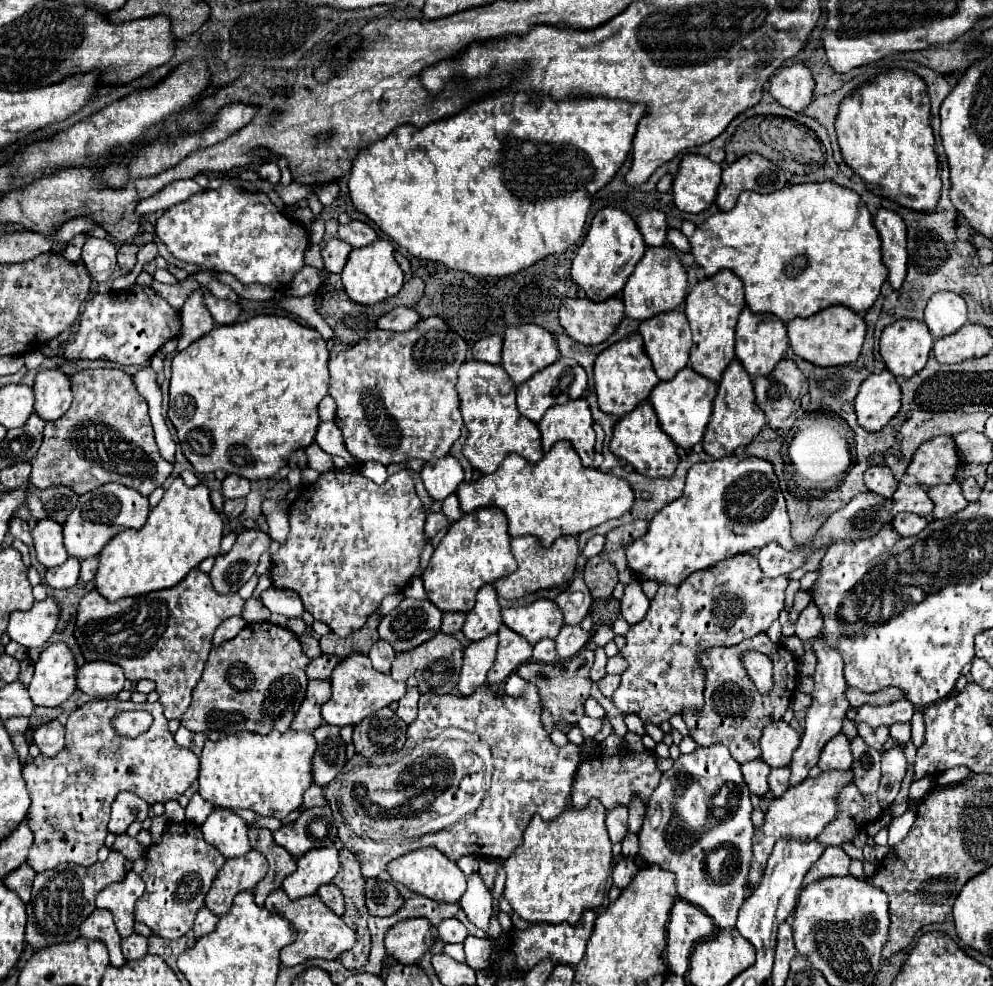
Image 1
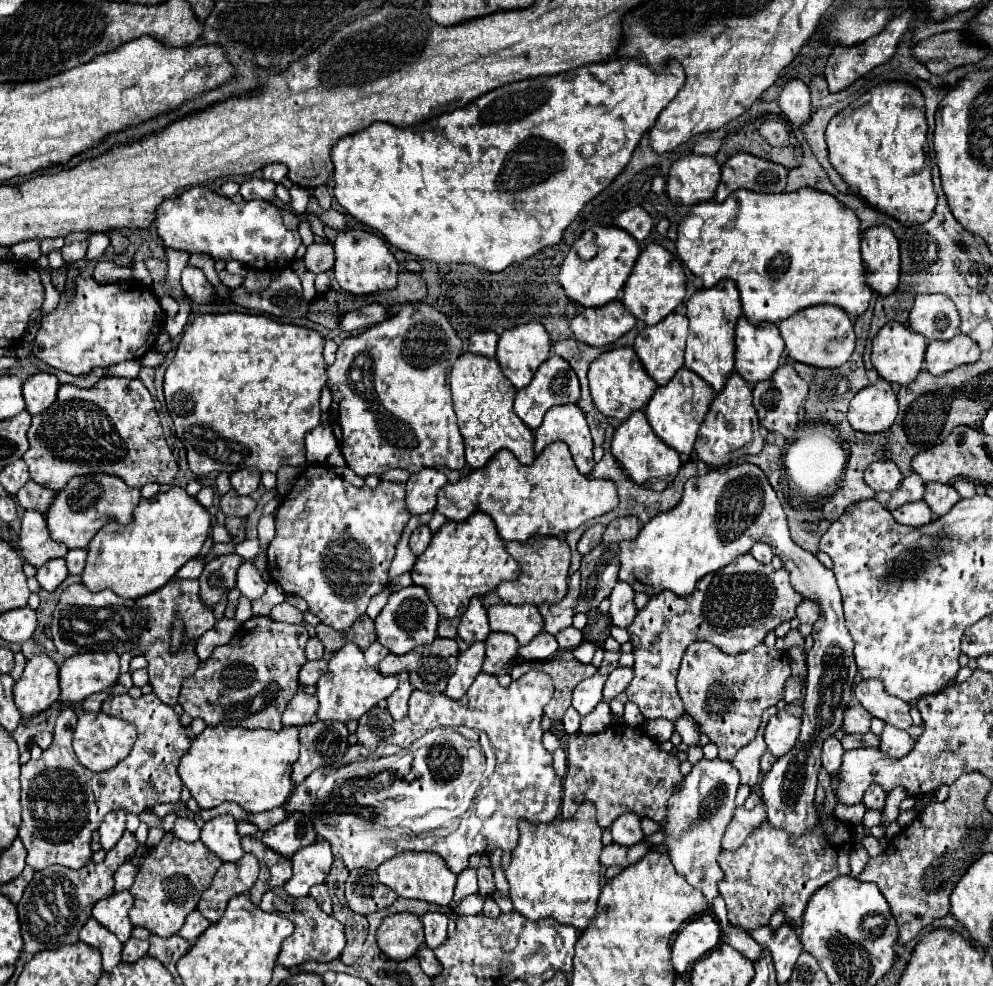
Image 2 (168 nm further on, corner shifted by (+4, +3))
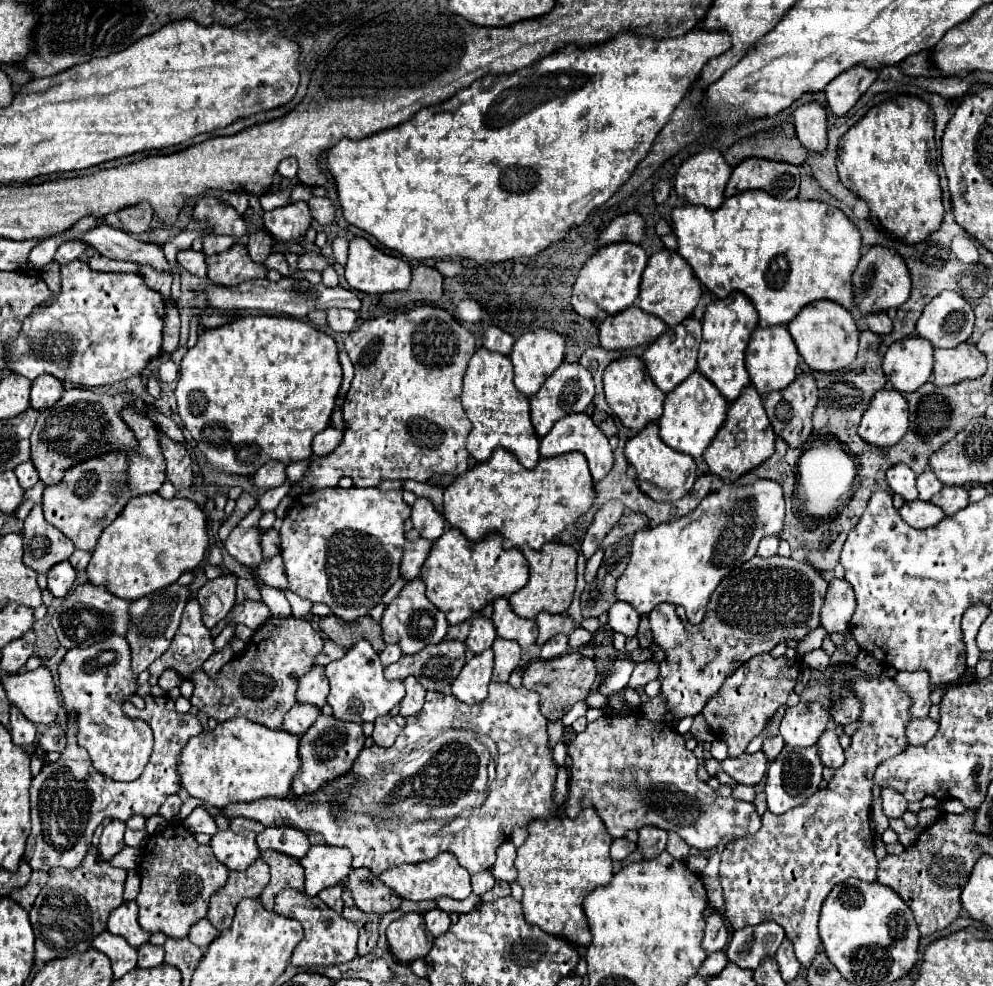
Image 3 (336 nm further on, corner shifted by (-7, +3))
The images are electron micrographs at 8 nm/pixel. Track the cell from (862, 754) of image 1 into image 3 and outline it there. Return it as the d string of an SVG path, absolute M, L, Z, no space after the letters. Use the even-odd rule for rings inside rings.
M885 787L881 791L881 803L883 803L883 813L887 817L901 817L907 811L907 801L903 795L899 795L895 789Z

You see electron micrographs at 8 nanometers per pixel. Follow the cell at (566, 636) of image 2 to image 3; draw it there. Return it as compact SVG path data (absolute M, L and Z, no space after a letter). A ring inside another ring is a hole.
M577 627L577 629L569 635L569 647L571 647L571 649L581 649L581 647L585 647L585 645L589 645L589 643L591 643L591 633L585 631L583 627Z

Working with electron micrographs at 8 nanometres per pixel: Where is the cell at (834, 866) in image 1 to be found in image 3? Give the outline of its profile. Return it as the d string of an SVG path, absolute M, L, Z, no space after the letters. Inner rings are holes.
M771 921L755 927L743 927L733 931L733 937L727 945L727 957L743 969L757 969L765 955L775 955L783 939L783 927L773 927Z

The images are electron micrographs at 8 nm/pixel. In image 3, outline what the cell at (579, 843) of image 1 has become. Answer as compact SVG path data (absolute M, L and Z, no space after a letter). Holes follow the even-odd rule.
M593 807L583 809L575 819L557 815L553 819L535 819L527 825L529 837L517 849L517 883L523 887L523 913L527 923L539 925L549 935L561 935L575 945L591 943L591 929L583 915L583 899L613 877L609 857L611 835Z

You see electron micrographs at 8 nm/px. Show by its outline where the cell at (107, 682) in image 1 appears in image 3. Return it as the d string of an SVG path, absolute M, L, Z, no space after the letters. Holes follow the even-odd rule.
M111 635L87 649L75 647L67 651L59 665L59 687L63 707L77 713L77 743L87 749L93 767L113 781L135 781L151 757L153 735L147 723L131 719L121 711L121 703L137 689L137 681L131 673L129 643L123 637Z

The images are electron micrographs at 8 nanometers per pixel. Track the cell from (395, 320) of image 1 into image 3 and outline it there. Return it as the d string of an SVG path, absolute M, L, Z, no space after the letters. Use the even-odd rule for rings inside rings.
M329 309L327 311L327 323L333 331L345 331L351 333L357 323L357 313L351 309Z

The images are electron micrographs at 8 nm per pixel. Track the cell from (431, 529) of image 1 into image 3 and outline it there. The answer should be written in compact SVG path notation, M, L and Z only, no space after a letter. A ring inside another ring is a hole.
M417 539L417 541L407 541L403 547L403 561L401 561L401 575L405 577L405 581L411 581L415 577L419 577L419 569L423 565L423 561L427 559L429 551L431 551L431 541L429 539Z

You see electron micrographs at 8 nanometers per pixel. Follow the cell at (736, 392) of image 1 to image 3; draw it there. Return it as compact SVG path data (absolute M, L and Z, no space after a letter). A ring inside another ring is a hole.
M747 385L741 391L741 395L729 405L727 419L721 425L715 439L711 441L711 445L705 449L703 459L707 461L709 471L713 475L719 475L721 479L735 481L739 475L757 467L773 453L775 453L775 431L767 419L765 409L763 409L759 391L755 391L755 387L751 387L751 385Z

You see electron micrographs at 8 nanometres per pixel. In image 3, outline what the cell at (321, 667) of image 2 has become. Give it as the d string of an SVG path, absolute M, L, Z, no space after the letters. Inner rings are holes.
M315 665L309 673L305 673L299 679L297 701L299 703L313 703L313 705L323 707L327 691L329 691L329 683L327 683L327 675L325 675L325 667Z

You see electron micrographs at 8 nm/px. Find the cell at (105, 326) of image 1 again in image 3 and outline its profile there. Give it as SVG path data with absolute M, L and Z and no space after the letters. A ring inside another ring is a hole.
M73 261L61 267L63 289L57 299L45 307L37 307L29 319L25 319L23 329L11 349L5 351L5 359L11 359L9 369L15 373L37 379L43 373L57 377L59 381L69 381L81 387L103 387L117 381L125 381L133 375L141 375L147 363L161 353L163 339L163 317L165 299L157 291L151 291L139 275L133 273L101 273L93 271L83 261Z

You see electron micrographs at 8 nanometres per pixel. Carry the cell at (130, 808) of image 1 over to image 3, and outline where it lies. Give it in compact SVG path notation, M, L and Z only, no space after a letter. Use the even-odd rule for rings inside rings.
M119 819L111 821L105 829L103 829L103 835L101 835L101 841L99 841L99 853L101 853L101 859L109 861L111 855L119 853L125 843L123 843L123 835L125 835L125 829L127 825Z

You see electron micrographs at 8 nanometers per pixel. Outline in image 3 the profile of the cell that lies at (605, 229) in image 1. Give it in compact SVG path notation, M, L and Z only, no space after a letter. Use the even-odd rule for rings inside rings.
M611 243L601 247L595 255L591 255L575 283L573 283L573 293L571 293L571 305L573 309L587 319L599 319L603 321L607 315L615 315L627 307L631 307L639 295L639 283L641 283L641 273L647 265L647 253L641 245L635 243Z

